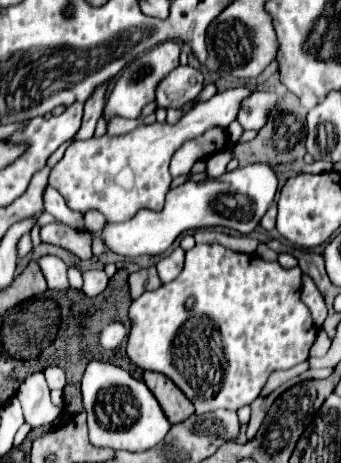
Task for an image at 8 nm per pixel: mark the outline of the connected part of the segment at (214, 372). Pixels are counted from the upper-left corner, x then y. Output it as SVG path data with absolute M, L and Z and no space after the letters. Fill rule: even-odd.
M195 244L185 252L183 270L175 280L161 284L157 290L143 292L131 302L127 356L143 370L169 376L193 402L197 414L217 408L237 410L259 396L271 372L287 370L307 360L317 328L299 294L299 268L287 270L279 262L265 262L253 254L239 254L219 244Z

